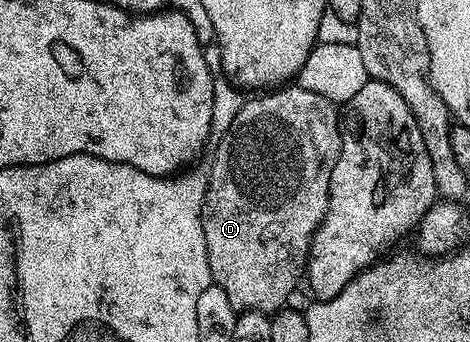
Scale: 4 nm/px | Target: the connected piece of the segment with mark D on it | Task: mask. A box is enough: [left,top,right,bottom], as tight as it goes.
[201,84,342,315]

